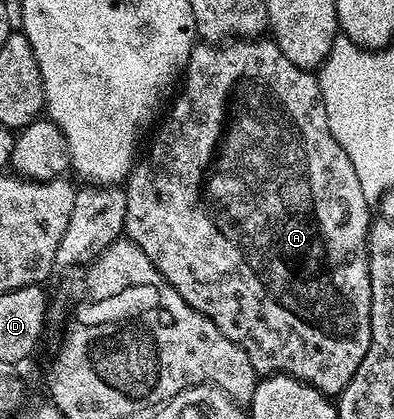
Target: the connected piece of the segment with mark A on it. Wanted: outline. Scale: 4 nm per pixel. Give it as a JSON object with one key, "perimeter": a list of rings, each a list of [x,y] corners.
{"perimeter":[[[232,39],[227,43],[197,43],[193,45],[188,64],[184,67],[182,84],[179,89],[180,98],[173,103],[168,118],[166,118],[166,113],[163,120],[159,122],[158,128],[155,130],[155,133],[157,132],[156,138],[153,139],[148,154],[145,157],[143,154],[137,160],[132,172],[126,178],[126,188],[124,189],[126,219],[124,220],[123,236],[134,242],[142,251],[146,251],[150,263],[154,263],[154,267],[160,272],[162,280],[170,283],[174,287],[174,291],[178,291],[178,295],[182,295],[182,299],[186,299],[186,303],[190,303],[190,307],[194,307],[194,311],[206,315],[218,327],[218,331],[222,331],[222,335],[226,335],[226,339],[230,339],[230,343],[238,343],[238,347],[242,347],[242,351],[246,351],[246,355],[250,355],[250,363],[258,375],[288,373],[291,377],[296,377],[298,380],[312,385],[329,399],[339,398],[340,392],[348,386],[350,379],[354,379],[354,371],[358,371],[358,363],[362,363],[366,350],[370,348],[370,267],[368,266],[370,203],[366,199],[366,195],[362,195],[358,175],[354,172],[354,163],[350,163],[350,157],[346,155],[346,151],[342,151],[338,139],[334,139],[334,135],[330,131],[330,123],[326,119],[326,107],[322,99],[317,74],[307,69],[300,69],[294,63],[290,63],[290,59],[286,59],[286,55],[282,55],[282,51],[276,46],[276,42],[271,39]]]}

